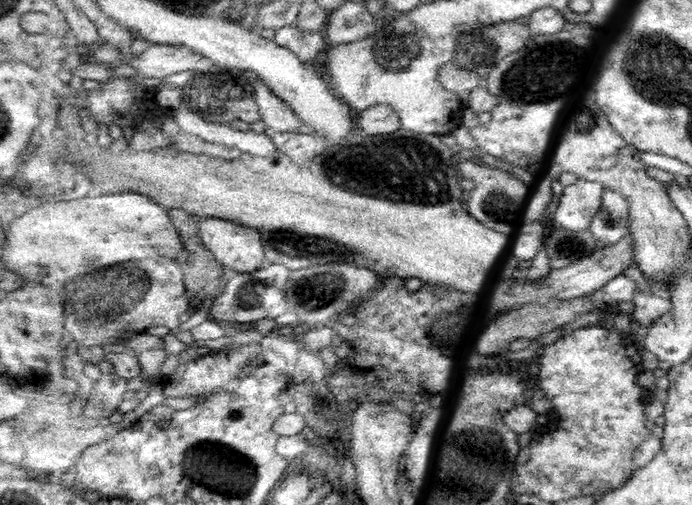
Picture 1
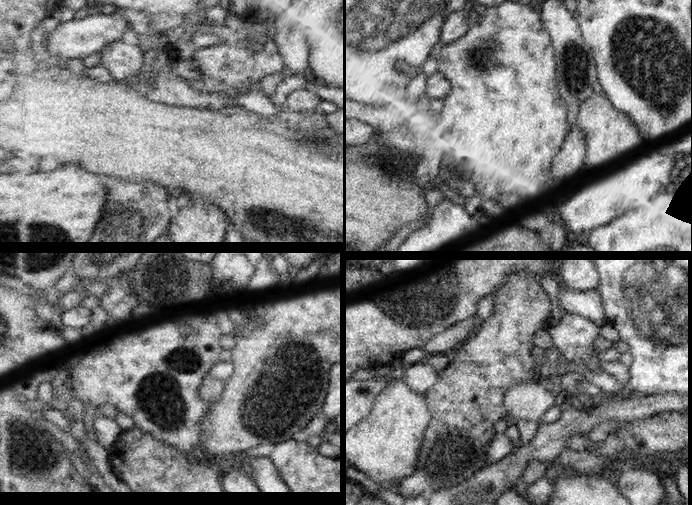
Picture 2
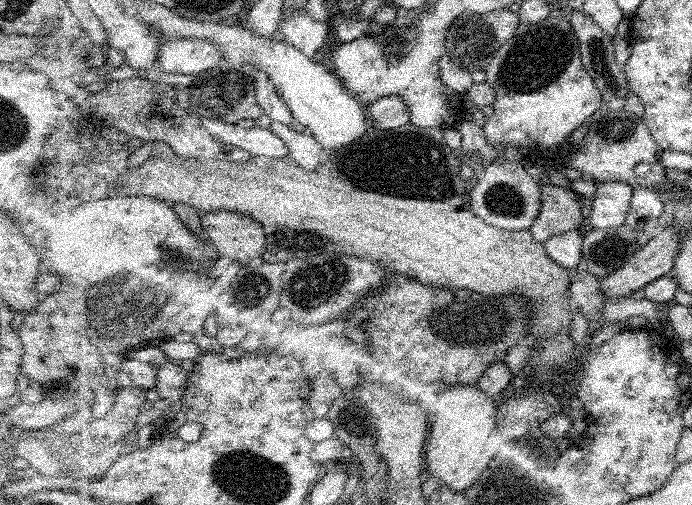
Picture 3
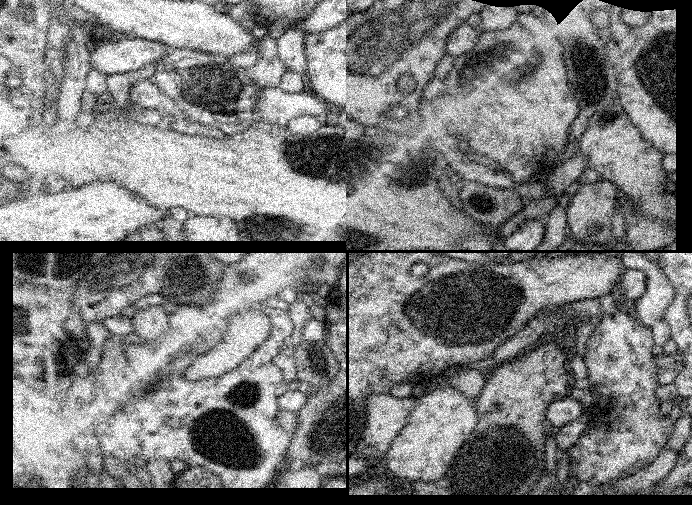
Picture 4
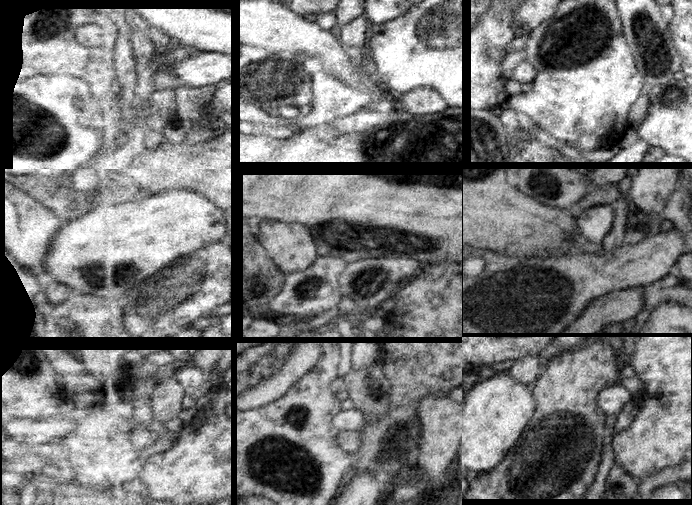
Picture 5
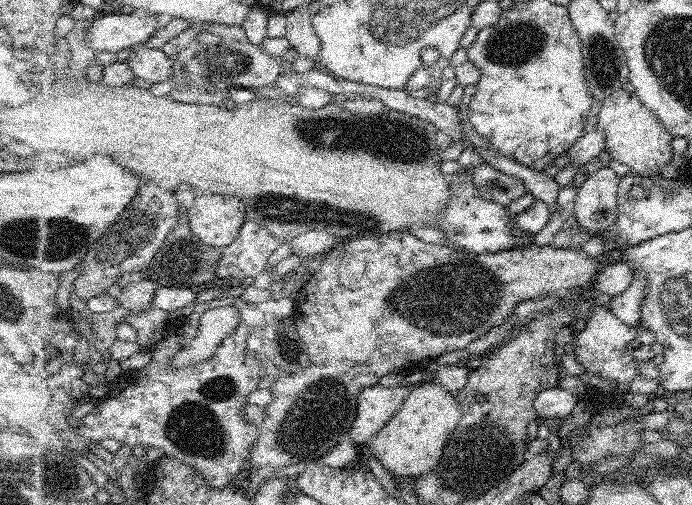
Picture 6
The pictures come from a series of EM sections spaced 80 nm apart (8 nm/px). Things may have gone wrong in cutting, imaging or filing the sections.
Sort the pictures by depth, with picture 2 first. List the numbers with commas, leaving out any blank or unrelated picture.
2, 6, 4, 5, 1, 3

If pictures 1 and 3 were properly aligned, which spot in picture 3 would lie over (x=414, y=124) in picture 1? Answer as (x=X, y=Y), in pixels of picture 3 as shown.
(x=420, y=120)

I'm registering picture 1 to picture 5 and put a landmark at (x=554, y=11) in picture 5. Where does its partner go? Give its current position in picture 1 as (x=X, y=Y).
(x=524, y=47)

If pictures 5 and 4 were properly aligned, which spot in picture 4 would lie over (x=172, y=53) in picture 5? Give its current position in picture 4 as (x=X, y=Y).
(x=104, y=37)

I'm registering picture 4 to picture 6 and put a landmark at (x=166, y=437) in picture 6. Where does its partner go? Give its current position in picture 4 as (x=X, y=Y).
(x=193, y=445)

